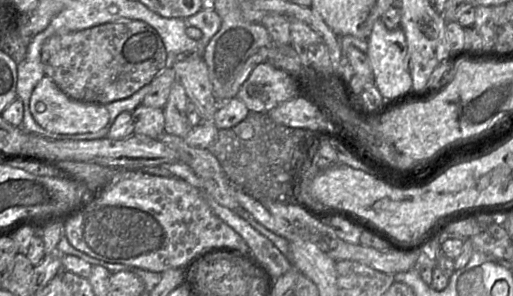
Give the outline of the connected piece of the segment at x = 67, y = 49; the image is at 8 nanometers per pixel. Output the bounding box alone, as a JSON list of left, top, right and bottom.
[41,19,169,106]

